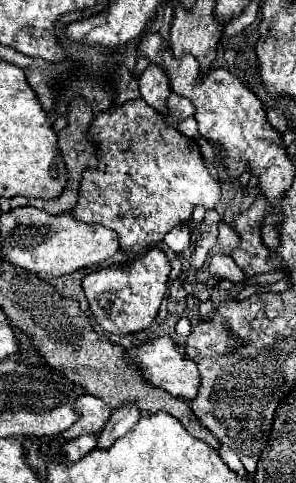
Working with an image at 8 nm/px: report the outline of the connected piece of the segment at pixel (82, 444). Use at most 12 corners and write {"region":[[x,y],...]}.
{"region":[[83,435],[61,447],[67,461],[85,457],[97,437]]}

